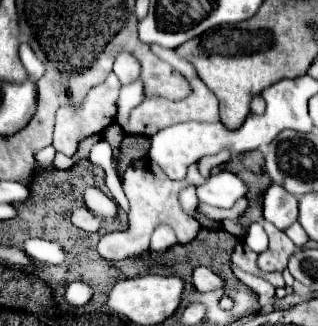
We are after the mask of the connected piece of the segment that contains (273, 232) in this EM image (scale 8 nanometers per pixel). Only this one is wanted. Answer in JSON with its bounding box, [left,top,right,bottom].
[258,222,296,272]

